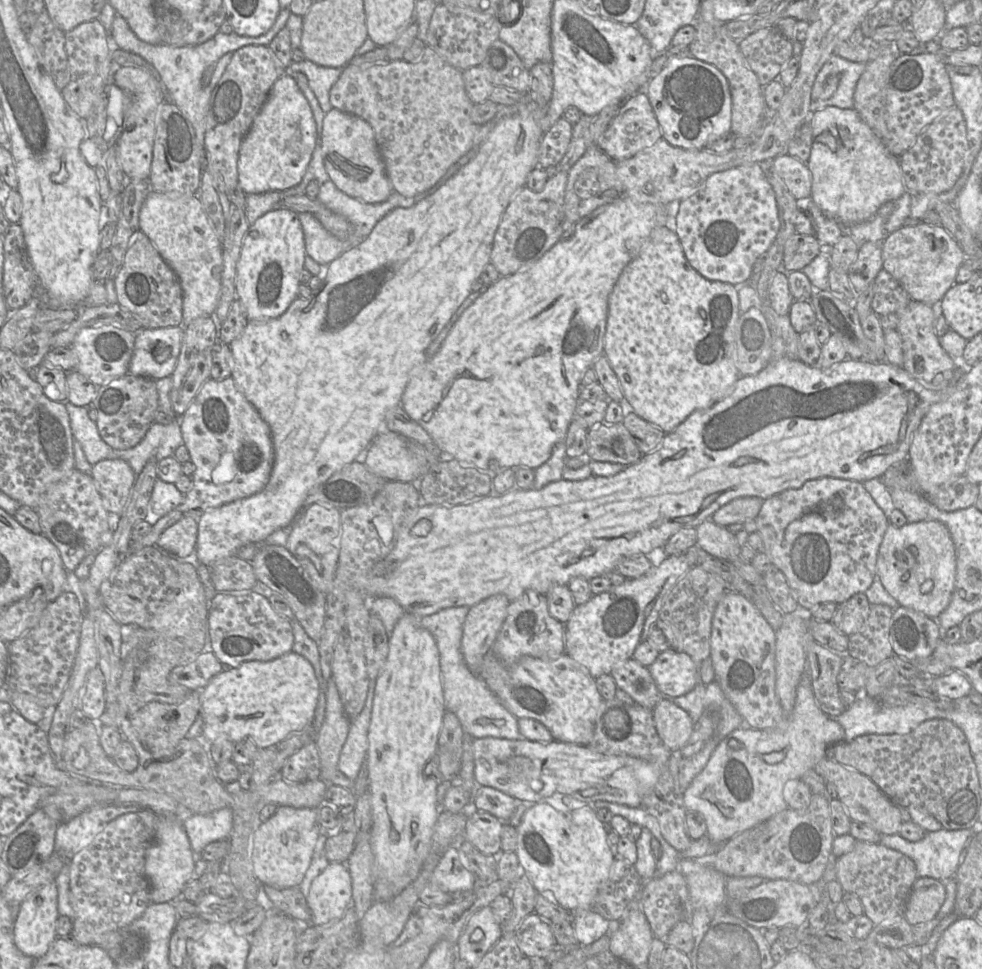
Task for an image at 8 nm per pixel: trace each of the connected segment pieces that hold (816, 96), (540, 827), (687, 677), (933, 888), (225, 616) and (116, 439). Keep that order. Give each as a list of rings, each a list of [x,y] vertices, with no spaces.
[[[833,54],[818,72],[811,93],[810,110],[827,106],[852,109],[854,92],[866,63],[852,62]]]
[[[539,802],[531,806],[523,815],[517,830],[517,857],[538,894],[551,896],[567,910],[592,909],[592,904],[600,886],[608,879],[615,860],[614,850],[607,840],[605,824],[601,822],[591,805],[576,808],[565,815],[549,803]]]
[[[661,651],[648,670],[663,698],[674,699],[700,683],[699,667],[683,652]]]
[[[918,877],[908,901],[904,917],[910,925],[928,922],[936,917],[946,898],[942,881],[932,877]]]
[[[250,590],[218,592],[209,602],[208,634],[213,653],[226,667],[251,660],[269,661],[292,651],[291,621],[279,615],[268,598]]]
[[[126,374],[109,383],[98,386],[97,395],[91,403],[97,412],[96,426],[101,439],[110,447],[125,450],[136,446],[144,437],[153,423],[155,411],[158,407],[158,393],[155,380],[150,378]]]

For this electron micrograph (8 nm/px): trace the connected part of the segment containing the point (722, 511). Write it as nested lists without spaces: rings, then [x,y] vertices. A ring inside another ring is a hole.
[[[755,496],[735,498],[716,510],[712,514],[711,520],[724,527],[736,523],[744,524],[747,520],[757,517],[763,501]]]

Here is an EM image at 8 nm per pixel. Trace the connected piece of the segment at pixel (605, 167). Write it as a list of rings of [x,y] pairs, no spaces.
[[[597,145],[590,146],[568,172],[565,190],[565,219],[577,223],[597,208],[626,198],[626,191],[618,175],[616,163]]]

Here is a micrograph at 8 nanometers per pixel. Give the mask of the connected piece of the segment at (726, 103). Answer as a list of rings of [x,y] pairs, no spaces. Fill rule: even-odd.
[[[672,56],[643,91],[660,125],[662,138],[675,147],[688,150],[706,149],[708,144],[731,131],[732,97],[729,83],[723,73],[712,64],[693,57]]]

